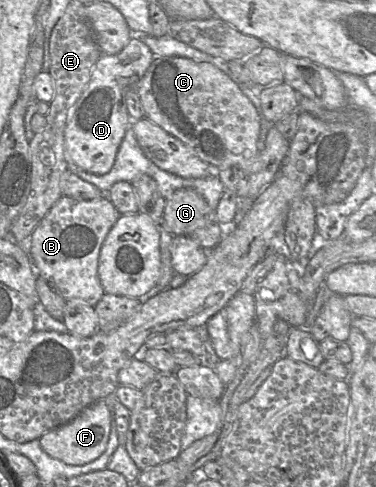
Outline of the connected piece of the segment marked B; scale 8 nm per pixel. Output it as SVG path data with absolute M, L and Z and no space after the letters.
M62 195L33 230L27 243L27 252L37 274L47 280L65 300L77 299L94 307L104 294L98 277L100 249L120 215L107 195L88 201Z

